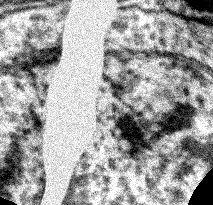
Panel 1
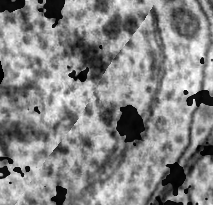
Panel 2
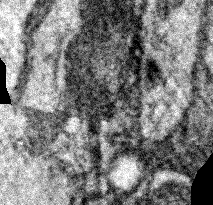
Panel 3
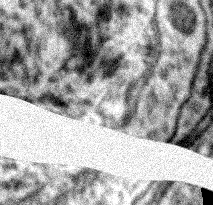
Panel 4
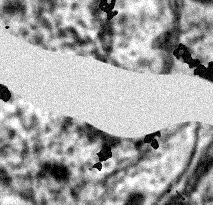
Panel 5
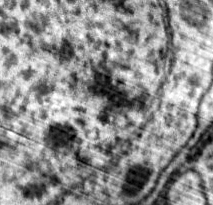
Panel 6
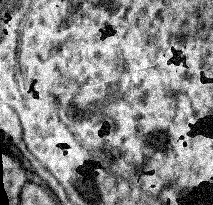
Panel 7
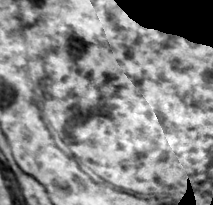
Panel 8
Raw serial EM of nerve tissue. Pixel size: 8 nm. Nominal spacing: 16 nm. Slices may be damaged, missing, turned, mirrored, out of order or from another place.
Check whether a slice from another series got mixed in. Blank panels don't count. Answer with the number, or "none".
3

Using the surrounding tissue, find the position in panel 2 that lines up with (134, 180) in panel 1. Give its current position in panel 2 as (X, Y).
(47, 33)

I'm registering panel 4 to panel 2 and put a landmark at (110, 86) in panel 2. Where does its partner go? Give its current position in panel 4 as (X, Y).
(118, 41)

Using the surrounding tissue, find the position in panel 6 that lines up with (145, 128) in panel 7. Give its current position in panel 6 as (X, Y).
(73, 121)

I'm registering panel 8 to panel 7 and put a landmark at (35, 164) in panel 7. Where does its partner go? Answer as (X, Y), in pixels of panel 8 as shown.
(5, 150)

